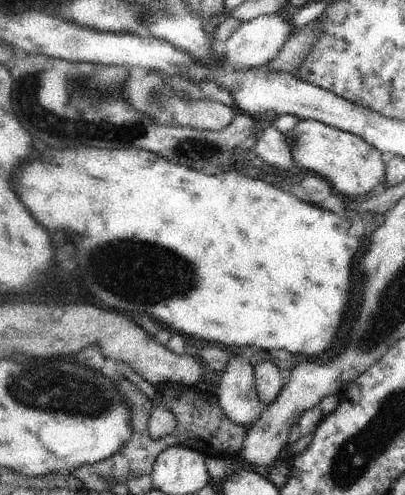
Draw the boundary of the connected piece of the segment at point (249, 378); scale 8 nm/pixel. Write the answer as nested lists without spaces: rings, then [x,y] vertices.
[[[238,355],[228,363],[216,388],[216,397],[225,415],[248,429],[259,421],[264,411],[255,389],[254,368],[246,358]]]

